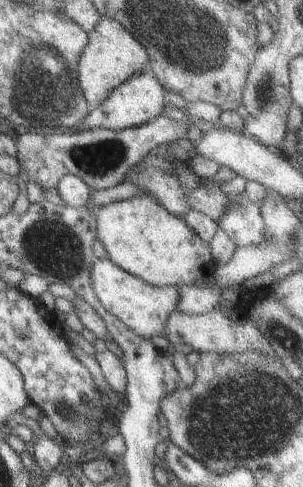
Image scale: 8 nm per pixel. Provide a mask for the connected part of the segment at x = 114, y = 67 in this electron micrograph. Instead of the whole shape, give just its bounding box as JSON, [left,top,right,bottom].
[76,16,149,108]

